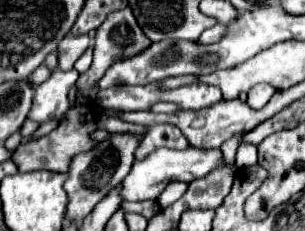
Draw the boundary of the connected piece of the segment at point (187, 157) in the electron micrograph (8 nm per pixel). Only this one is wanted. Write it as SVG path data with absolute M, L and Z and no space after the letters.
M187 147L183 151L177 149L155 149L151 151L143 161L133 161L131 173L121 183L121 195L123 201L143 201L143 199L157 199L159 193L165 189L169 181L185 181L191 183L193 179L207 177L211 171L223 165L223 153L221 149L195 149Z

